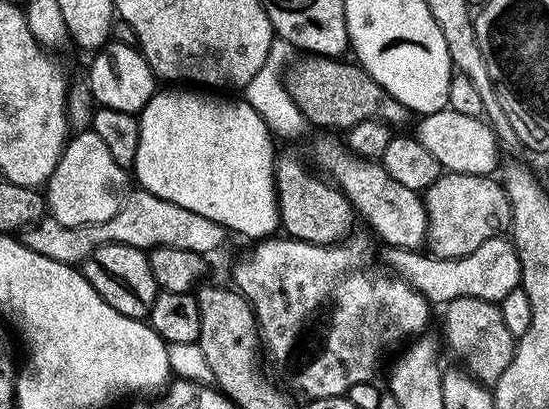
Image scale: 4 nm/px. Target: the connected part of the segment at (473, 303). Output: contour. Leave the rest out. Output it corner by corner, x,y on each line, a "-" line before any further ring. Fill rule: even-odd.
459,297
443,306
444,341
461,361
463,368
481,383
494,383
510,365
516,350
516,338
510,335
502,319
499,304
477,297

